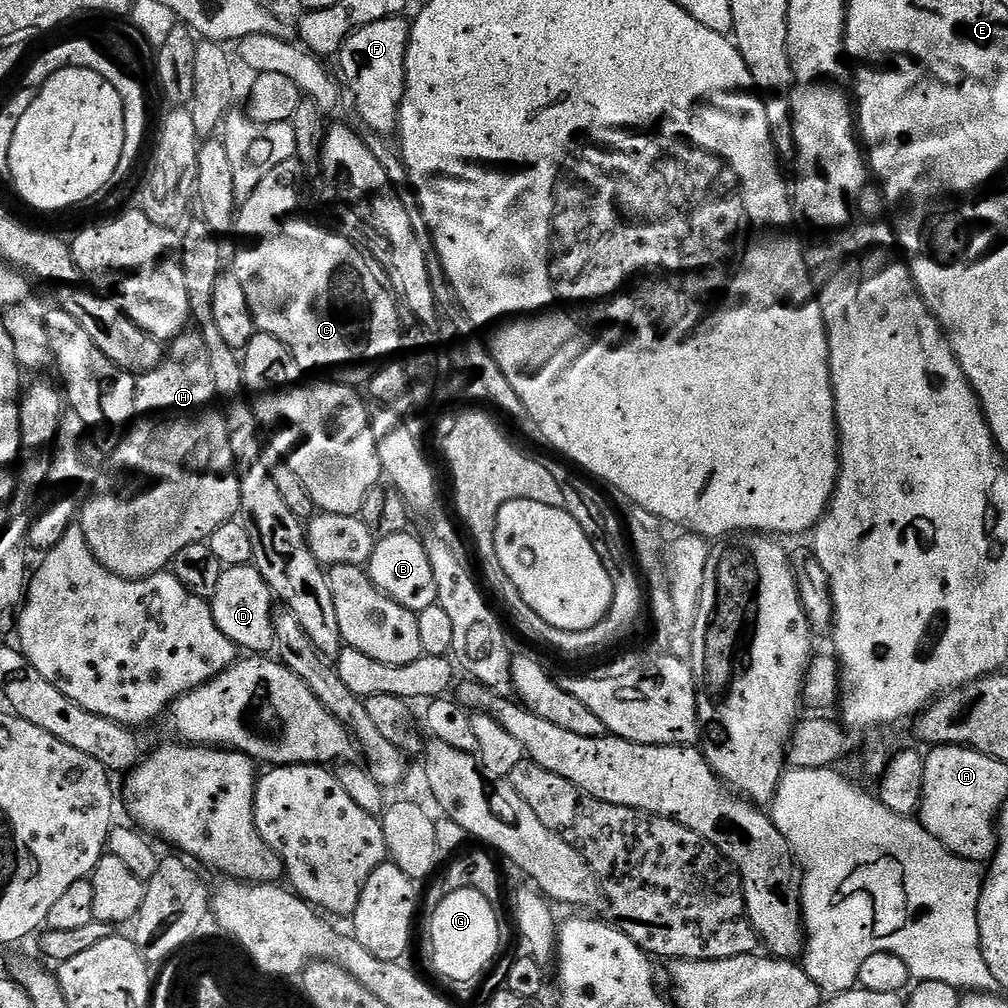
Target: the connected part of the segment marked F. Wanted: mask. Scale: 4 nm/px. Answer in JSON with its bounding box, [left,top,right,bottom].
[338,16,410,136]

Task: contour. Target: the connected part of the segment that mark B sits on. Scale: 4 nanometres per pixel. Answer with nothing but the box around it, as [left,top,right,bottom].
[366,530,438,614]

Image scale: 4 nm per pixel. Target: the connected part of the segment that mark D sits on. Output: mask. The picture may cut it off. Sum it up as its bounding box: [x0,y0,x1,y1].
[210,564,276,654]

